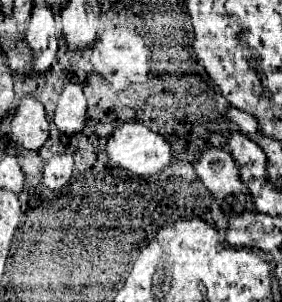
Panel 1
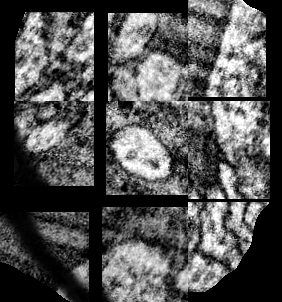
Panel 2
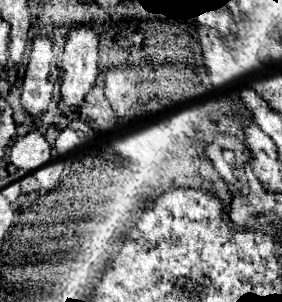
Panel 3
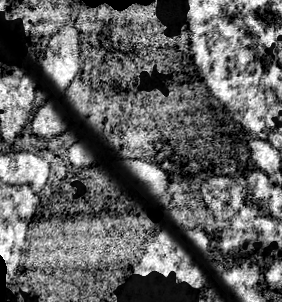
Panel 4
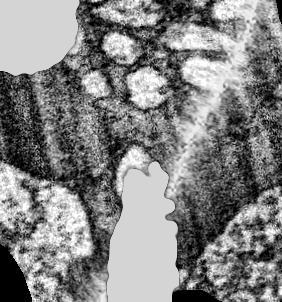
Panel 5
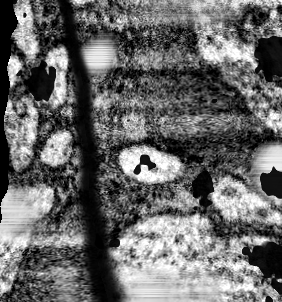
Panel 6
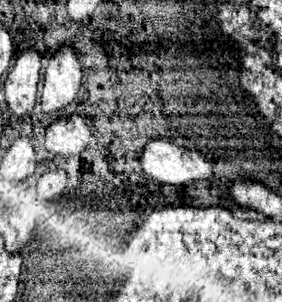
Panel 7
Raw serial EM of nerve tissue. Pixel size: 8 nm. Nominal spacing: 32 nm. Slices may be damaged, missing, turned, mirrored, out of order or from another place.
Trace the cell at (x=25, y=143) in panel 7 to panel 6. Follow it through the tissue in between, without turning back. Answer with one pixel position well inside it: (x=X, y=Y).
(x=58, y=148)

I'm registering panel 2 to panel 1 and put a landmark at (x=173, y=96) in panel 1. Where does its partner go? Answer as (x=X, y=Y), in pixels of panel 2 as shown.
(x=187, y=114)

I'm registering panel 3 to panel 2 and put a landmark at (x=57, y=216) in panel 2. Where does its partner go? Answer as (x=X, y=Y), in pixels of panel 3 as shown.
(x=101, y=196)

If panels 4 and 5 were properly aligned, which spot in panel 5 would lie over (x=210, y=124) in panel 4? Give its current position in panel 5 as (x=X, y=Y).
(x=200, y=217)

